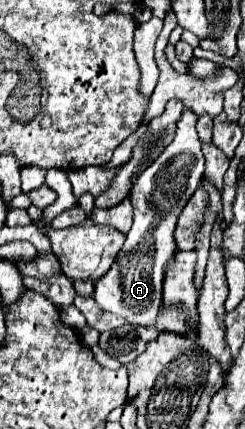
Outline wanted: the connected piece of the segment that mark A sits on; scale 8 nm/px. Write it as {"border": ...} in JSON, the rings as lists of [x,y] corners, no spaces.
{"border":[[[184,109],[184,115],[178,121],[178,129],[176,129],[176,137],[170,145],[170,149],[166,149],[166,153],[162,153],[162,157],[158,157],[158,161],[154,161],[154,165],[150,165],[136,181],[132,193],[130,193],[130,201],[134,207],[134,225],[130,229],[130,233],[126,235],[126,243],[122,247],[122,251],[118,253],[114,265],[110,267],[110,271],[100,277],[94,283],[94,301],[100,305],[100,309],[104,311],[114,311],[116,315],[124,317],[130,323],[138,323],[138,325],[154,325],[156,315],[160,311],[162,305],[162,269],[166,265],[166,261],[172,261],[174,253],[178,251],[174,245],[174,225],[178,221],[178,213],[184,209],[186,201],[194,195],[194,191],[198,189],[198,183],[202,181],[204,175],[204,155],[200,149],[200,139],[196,133],[196,115],[190,113],[188,109]]]}

